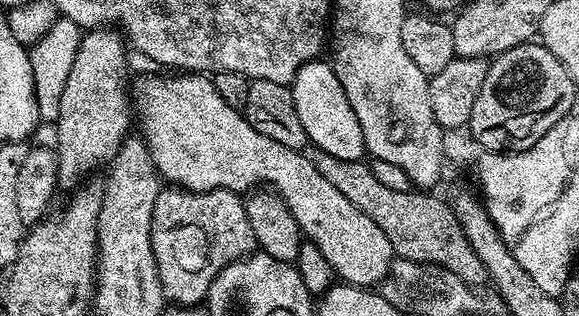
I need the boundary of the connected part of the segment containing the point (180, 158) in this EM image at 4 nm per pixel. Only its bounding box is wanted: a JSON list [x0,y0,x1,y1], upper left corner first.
[130,72,394,288]

